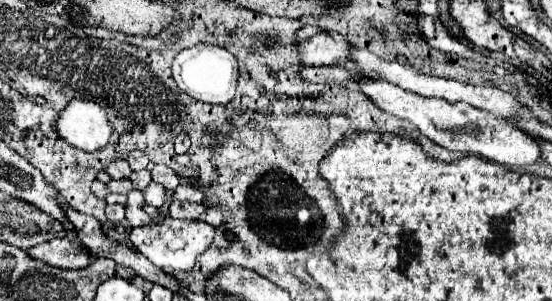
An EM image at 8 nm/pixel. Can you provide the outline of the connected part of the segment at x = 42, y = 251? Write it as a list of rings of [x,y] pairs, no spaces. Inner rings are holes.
[[[55,238],[51,242],[37,244],[37,246],[29,248],[27,254],[33,260],[41,260],[55,268],[85,268],[91,264],[91,260],[83,252],[75,250],[75,246],[73,246],[73,242],[69,242],[69,238]]]

